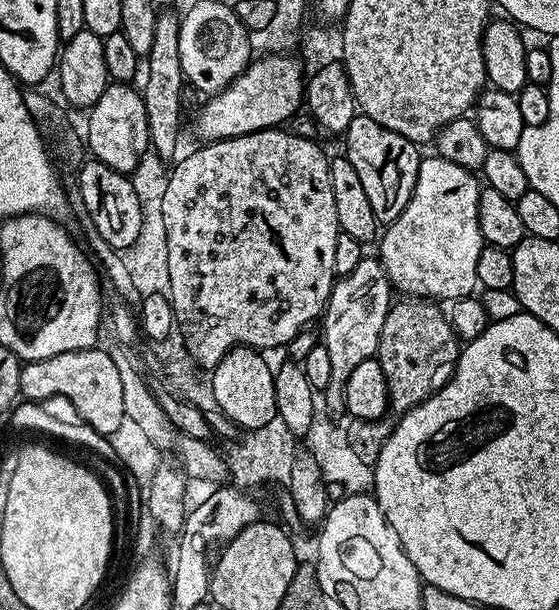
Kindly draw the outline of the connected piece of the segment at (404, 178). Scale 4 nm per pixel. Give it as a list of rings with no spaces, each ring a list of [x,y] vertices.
[[[357,113],[354,120],[350,120],[347,130],[342,135],[342,141],[346,149],[346,157],[350,160],[350,164],[354,164],[354,172],[358,172],[358,176],[362,180],[362,189],[366,192],[366,197],[370,199],[370,208],[374,208],[374,216],[377,223],[387,224],[398,220],[398,216],[402,216],[402,208],[406,208],[406,204],[410,200],[410,196],[414,192],[414,184],[418,180],[418,168],[422,157],[421,151],[418,152],[417,143],[406,140],[406,136],[398,136],[398,132],[390,132],[390,128],[382,128],[382,124],[378,124],[378,120],[370,120],[370,116]]]

